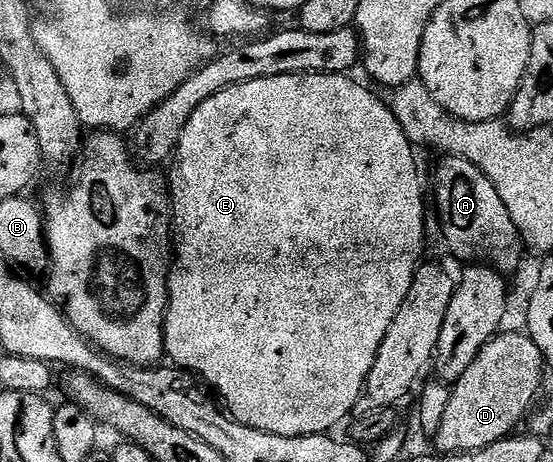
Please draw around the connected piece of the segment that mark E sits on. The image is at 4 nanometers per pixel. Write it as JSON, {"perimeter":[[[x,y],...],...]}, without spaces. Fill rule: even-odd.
{"perimeter":[[[297,72],[297,73],[296,73],[296,74],[288,74],[288,75],[287,75],[287,76],[277,76],[277,77],[276,77],[276,78],[256,78],[256,82],[244,82],[244,83],[243,83],[243,84],[237,84],[237,85],[236,85],[236,86],[232,86],[232,87],[231,87],[231,88],[229,88],[229,89],[228,89],[228,90],[220,90],[220,94],[212,94],[212,98],[208,98],[208,102],[204,102],[204,103],[203,103],[203,104],[201,104],[201,105],[200,105],[200,106],[196,106],[196,114],[192,114],[192,118],[188,118],[188,126],[184,126],[184,130],[183,130],[183,131],[182,131],[182,133],[181,133],[181,134],[180,134],[180,142],[179,142],[179,143],[178,143],[178,148],[177,148],[177,149],[176,149],[176,151],[175,151],[175,152],[174,152],[174,155],[173,155],[173,157],[172,157],[172,165],[173,165],[173,164],[174,164],[174,169],[172,169],[172,170],[171,170],[171,172],[168,172],[168,183],[169,183],[169,186],[170,186],[170,203],[171,203],[171,205],[172,205],[172,232],[173,232],[173,235],[174,235],[174,236],[175,236],[175,237],[176,237],[176,247],[175,247],[175,248],[174,248],[174,249],[173,249],[173,252],[172,252],[172,263],[171,263],[171,266],[170,266],[170,274],[169,274],[169,277],[168,277],[168,303],[167,303],[167,306],[166,306],[166,347],[165,347],[165,349],[164,349],[164,352],[165,352],[165,355],[166,355],[166,356],[167,356],[167,357],[169,357],[169,356],[171,356],[171,358],[172,358],[172,359],[174,359],[174,360],[171,360],[171,361],[173,361],[173,363],[174,363],[174,364],[175,364],[175,365],[177,365],[177,367],[179,367],[179,368],[181,368],[181,369],[183,369],[183,370],[185,370],[185,371],[187,371],[187,372],[189,372],[189,373],[191,373],[191,374],[193,374],[193,375],[194,375],[194,376],[195,376],[195,377],[198,377],[198,376],[203,376],[203,378],[204,378],[204,379],[206,379],[206,380],[207,380],[207,382],[206,382],[206,381],[205,381],[205,383],[206,383],[206,384],[207,384],[207,385],[209,385],[209,387],[210,387],[210,388],[211,388],[211,389],[213,389],[213,391],[214,391],[214,392],[215,392],[215,393],[217,393],[217,395],[218,395],[218,396],[219,396],[219,397],[220,397],[220,400],[221,400],[221,396],[220,396],[220,395],[222,395],[222,400],[223,400],[223,401],[222,401],[222,400],[221,400],[221,403],[222,403],[222,404],[223,404],[223,405],[225,405],[225,407],[226,407],[226,408],[227,408],[227,409],[228,409],[228,412],[229,412],[229,415],[231,415],[231,416],[233,416],[233,417],[234,417],[234,419],[236,419],[236,420],[239,420],[239,421],[240,421],[240,422],[244,422],[244,423],[245,423],[245,424],[247,424],[247,425],[248,425],[248,426],[252,426],[252,427],[253,427],[253,428],[255,428],[255,429],[256,429],[256,430],[264,430],[264,431],[265,431],[265,432],[267,432],[267,433],[268,433],[268,434],[280,434],[280,435],[281,435],[281,436],[320,436],[320,435],[323,435],[323,434],[326,434],[326,433],[329,433],[329,432],[330,432],[330,431],[331,431],[331,430],[334,430],[334,429],[330,429],[330,428],[334,428],[334,427],[336,427],[336,426],[337,426],[337,424],[338,424],[338,423],[340,423],[340,422],[341,422],[341,420],[342,420],[342,419],[344,419],[344,418],[345,418],[345,416],[346,416],[346,415],[348,415],[348,414],[349,414],[349,412],[350,412],[350,411],[351,411],[351,412],[352,412],[352,413],[353,413],[353,412],[354,412],[354,411],[355,411],[355,409],[357,409],[357,406],[358,406],[358,399],[360,399],[360,397],[361,397],[361,396],[362,396],[362,394],[363,394],[363,392],[365,392],[365,391],[366,391],[366,379],[367,379],[367,378],[368,378],[368,374],[369,374],[369,373],[370,373],[370,371],[371,371],[371,370],[372,370],[372,366],[373,366],[373,365],[374,365],[374,363],[375,363],[375,362],[376,362],[376,354],[377,354],[377,353],[378,353],[378,351],[379,351],[379,350],[380,350],[380,342],[384,342],[384,334],[388,334],[388,326],[392,326],[392,318],[396,318],[396,314],[397,314],[397,312],[399,312],[399,310],[400,310],[400,306],[404,306],[404,298],[408,298],[408,290],[412,290],[412,282],[413,282],[413,281],[414,281],[414,275],[416,275],[416,274],[417,274],[417,272],[418,272],[418,266],[419,266],[419,263],[420,263],[420,261],[421,261],[421,260],[422,260],[422,259],[423,259],[423,256],[422,256],[422,251],[424,251],[424,250],[425,250],[425,248],[426,248],[426,200],[427,200],[427,204],[428,204],[428,196],[427,196],[427,193],[426,193],[426,196],[425,196],[425,194],[424,194],[424,193],[422,193],[422,180],[421,180],[421,178],[420,178],[420,177],[418,177],[418,160],[417,160],[417,158],[416,158],[416,157],[414,157],[414,152],[416,152],[416,148],[415,148],[415,145],[413,145],[413,144],[411,144],[411,143],[410,143],[410,140],[409,140],[409,138],[407,138],[407,137],[406,137],[406,135],[405,135],[405,134],[404,134],[404,130],[403,130],[403,129],[402,129],[402,127],[401,127],[401,126],[400,126],[400,122],[399,122],[399,121],[398,121],[398,119],[397,119],[397,118],[396,118],[396,114],[392,114],[392,110],[391,110],[391,109],[390,109],[390,106],[389,106],[389,103],[387,103],[387,101],[386,101],[386,100],[385,100],[385,99],[383,99],[383,97],[382,97],[382,100],[381,100],[381,98],[380,98],[380,97],[378,97],[378,96],[377,96],[377,94],[376,94],[376,93],[374,93],[374,92],[369,92],[369,90],[368,90],[368,89],[366,89],[366,88],[365,88],[365,86],[364,86],[364,85],[362,85],[362,84],[357,84],[357,82],[356,82],[356,81],[354,81],[354,80],[353,80],[353,78],[352,78],[352,77],[353,77],[353,75],[350,75],[350,74],[339,74],[339,73],[337,73],[337,72],[303,72],[303,73],[300,73],[300,72]]]}

